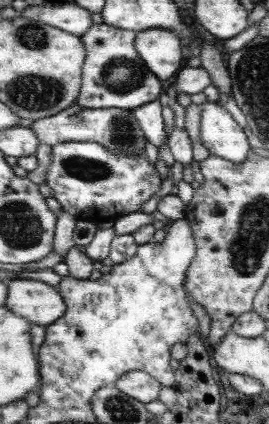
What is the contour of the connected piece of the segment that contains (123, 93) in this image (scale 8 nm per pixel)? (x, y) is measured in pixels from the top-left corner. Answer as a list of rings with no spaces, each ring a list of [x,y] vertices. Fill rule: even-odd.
[[[106,23],[93,24],[87,34],[82,36],[87,50],[83,68],[83,85],[77,103],[80,107],[120,108],[134,111],[146,103],[160,98],[164,91],[161,78],[150,70],[147,62],[138,54],[135,46],[138,33],[124,30]]]

